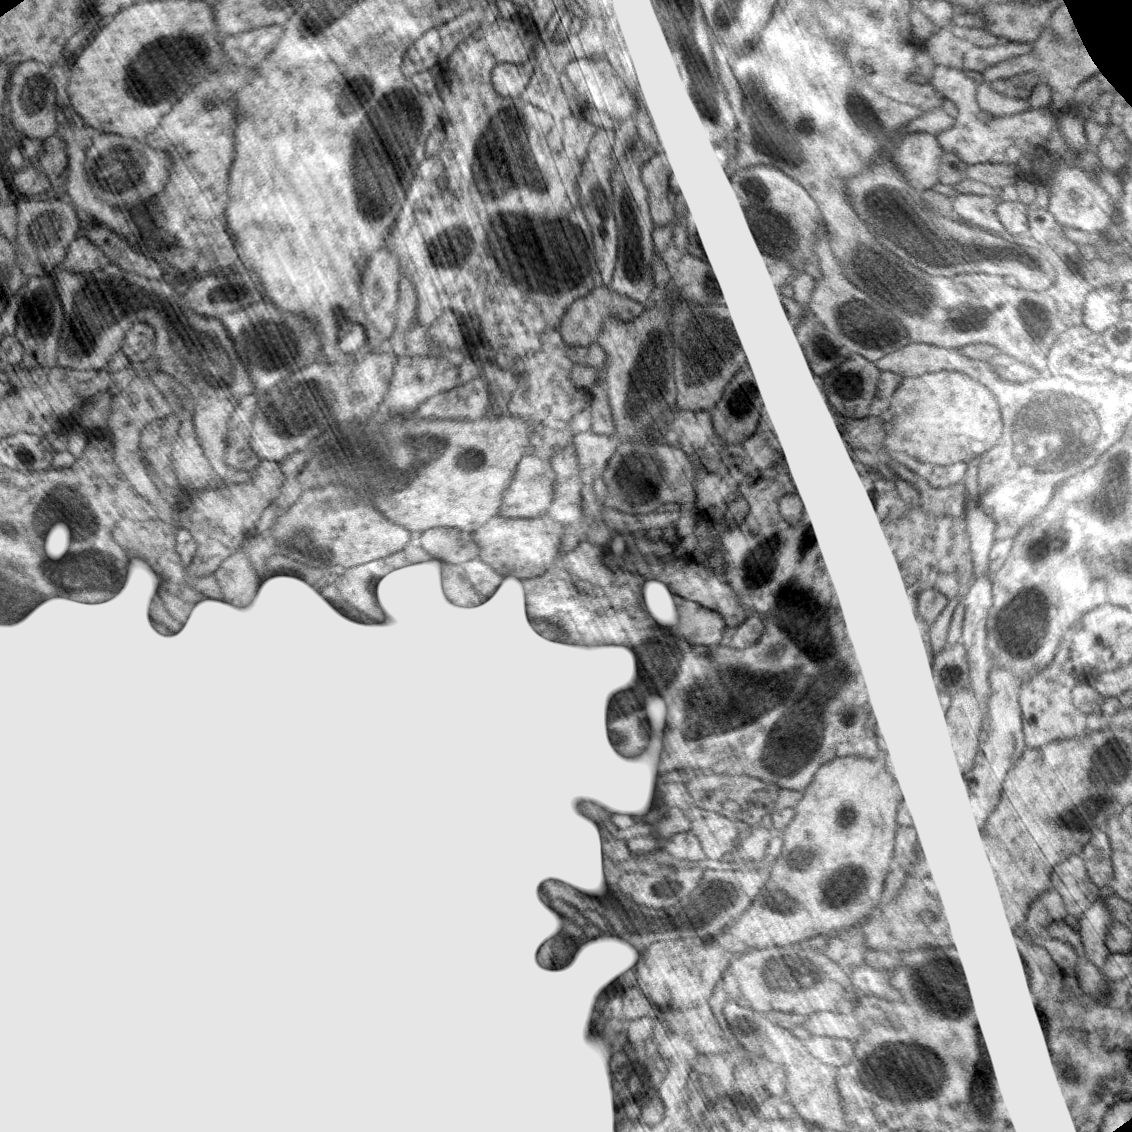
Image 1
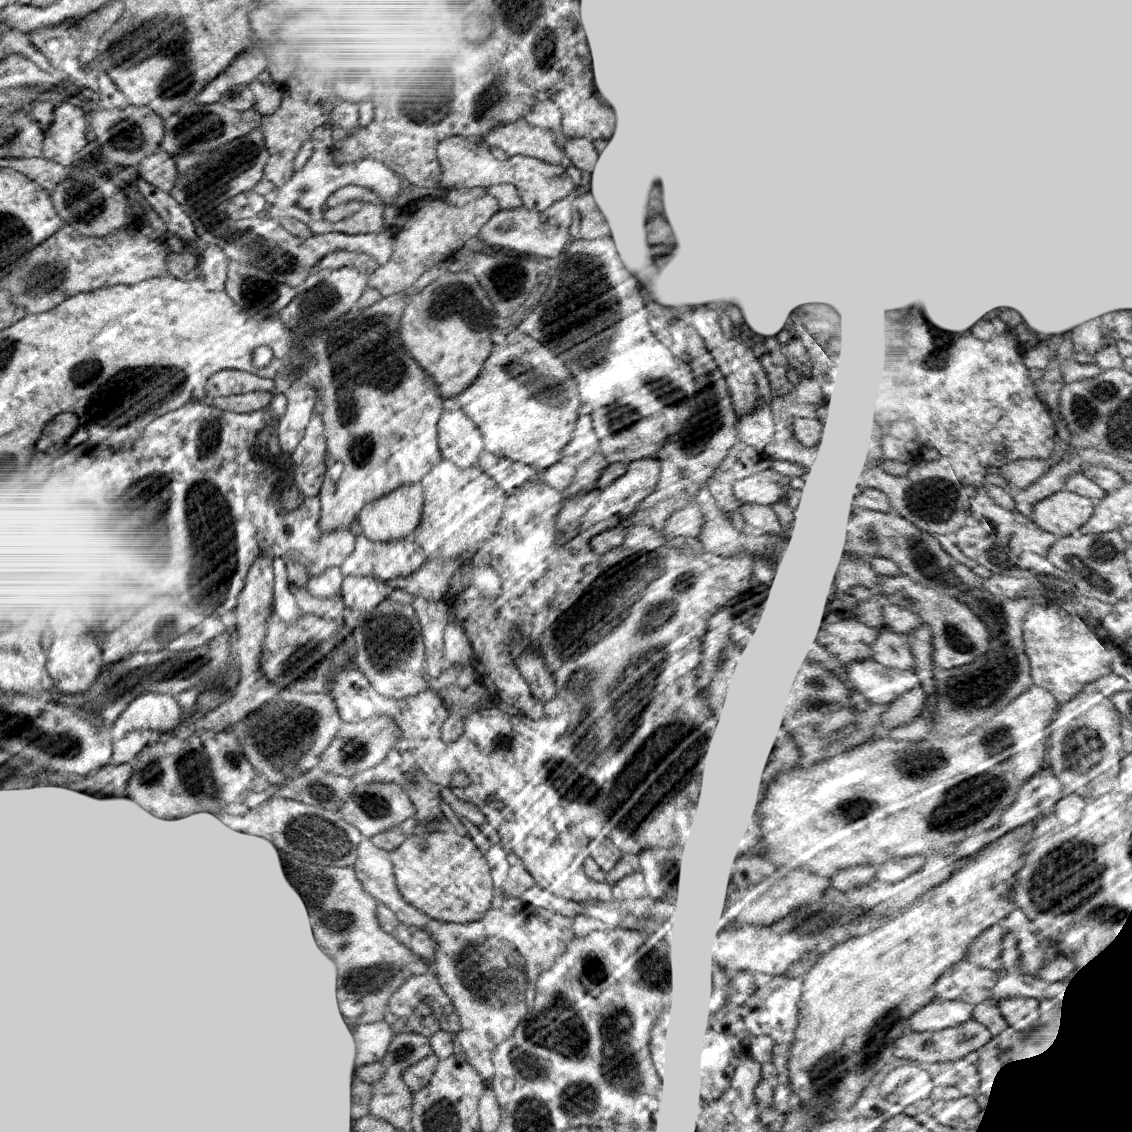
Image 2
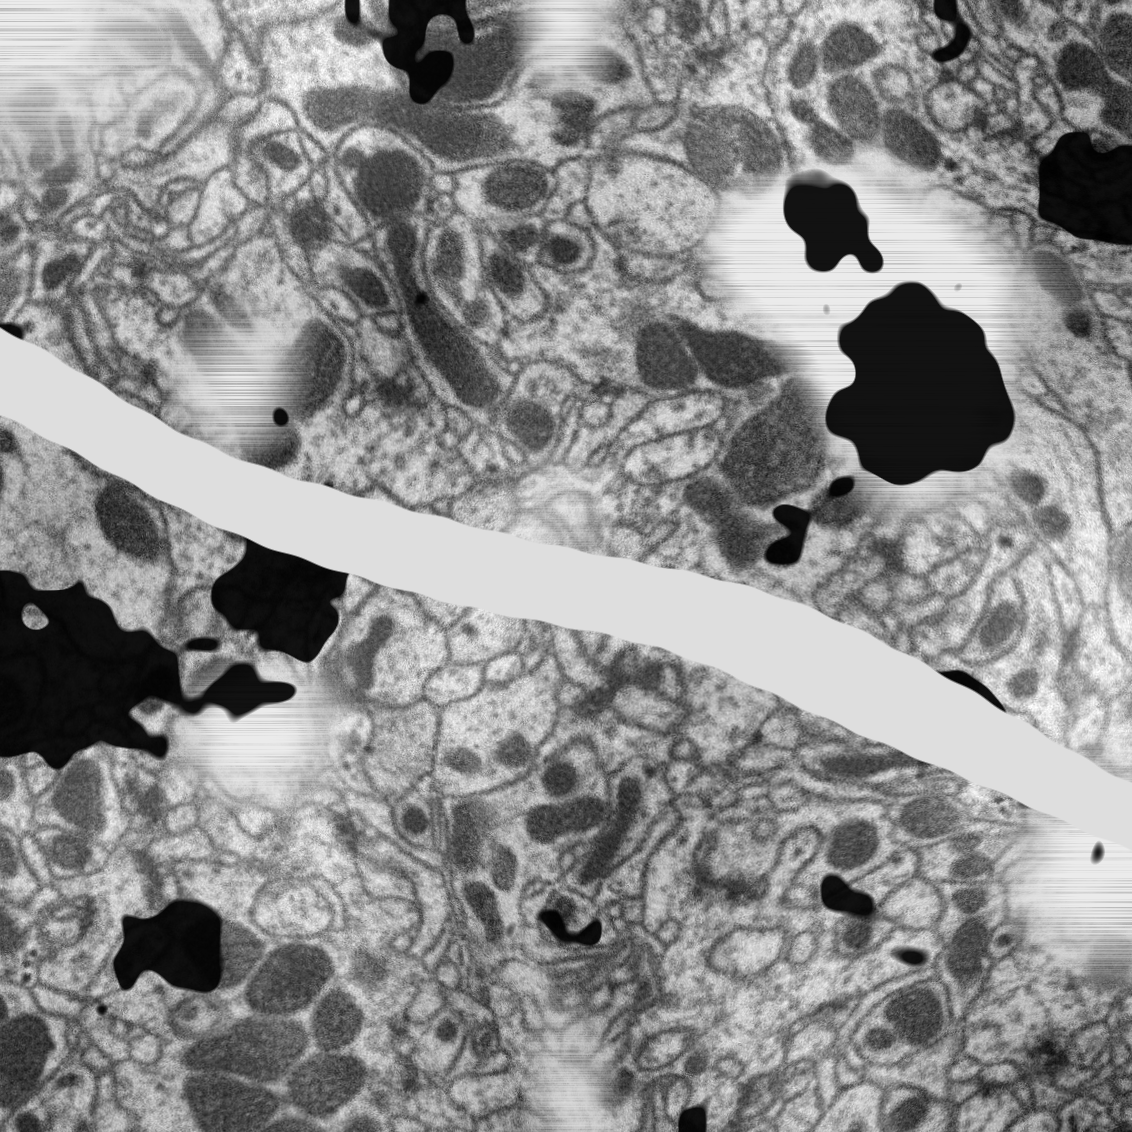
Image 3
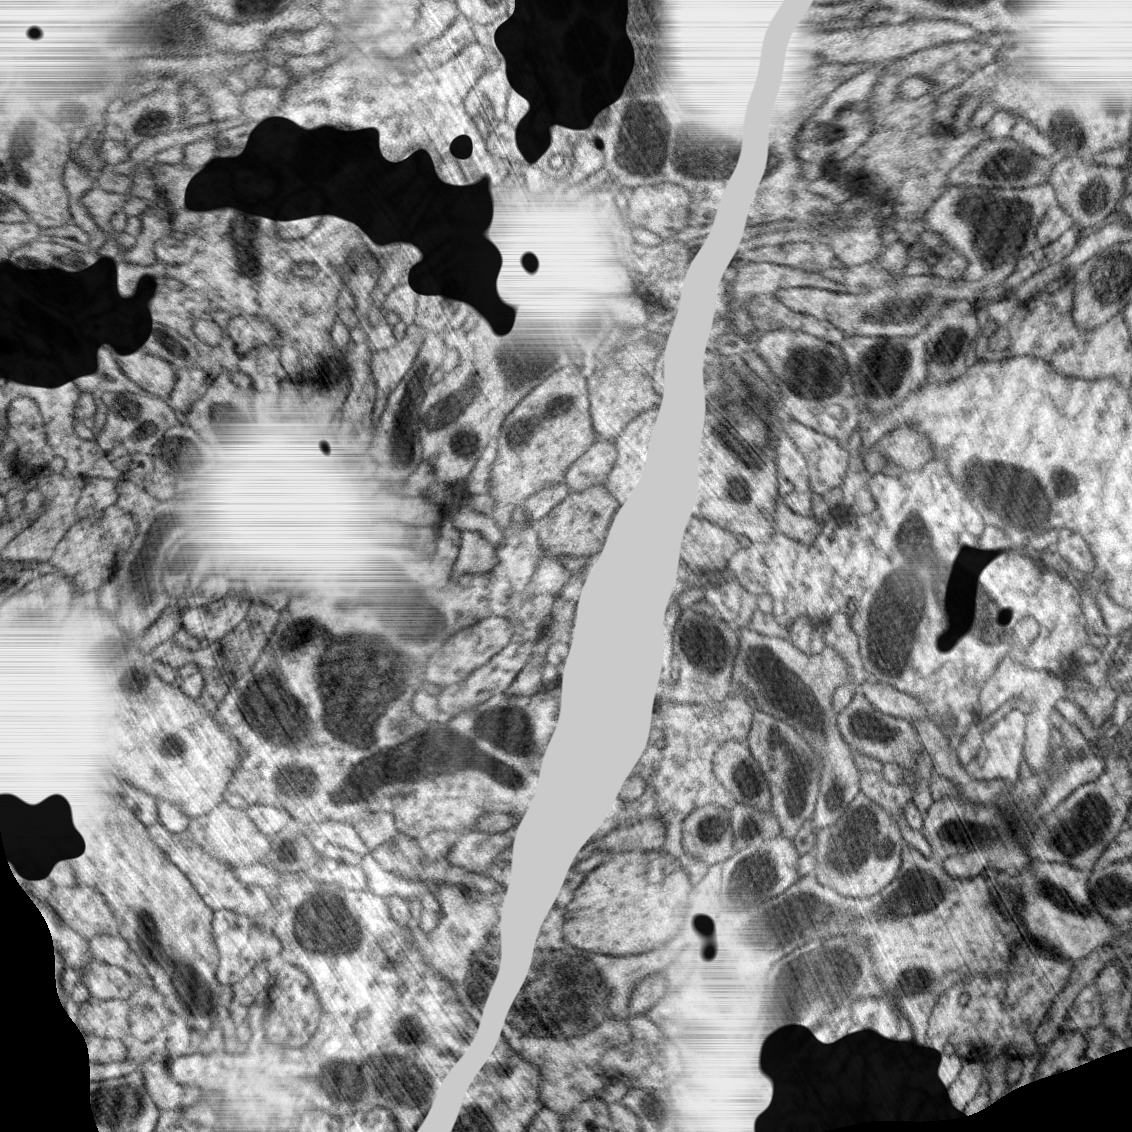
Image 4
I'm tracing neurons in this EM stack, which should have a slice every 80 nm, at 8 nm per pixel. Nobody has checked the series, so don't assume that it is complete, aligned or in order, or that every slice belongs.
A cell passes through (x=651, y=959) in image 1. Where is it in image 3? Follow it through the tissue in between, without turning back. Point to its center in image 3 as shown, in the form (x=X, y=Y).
(x=1094, y=651)

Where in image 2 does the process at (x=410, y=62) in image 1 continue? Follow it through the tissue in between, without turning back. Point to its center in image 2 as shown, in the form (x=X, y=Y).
(x=224, y=508)

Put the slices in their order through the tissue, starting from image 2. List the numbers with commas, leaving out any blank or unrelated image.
2, 1, 4, 3

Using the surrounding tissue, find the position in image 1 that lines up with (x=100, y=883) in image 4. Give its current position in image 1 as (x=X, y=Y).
(x=1043, y=870)

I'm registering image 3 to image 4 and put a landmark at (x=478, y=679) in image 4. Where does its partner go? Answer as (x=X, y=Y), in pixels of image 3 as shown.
(x=676, y=420)

